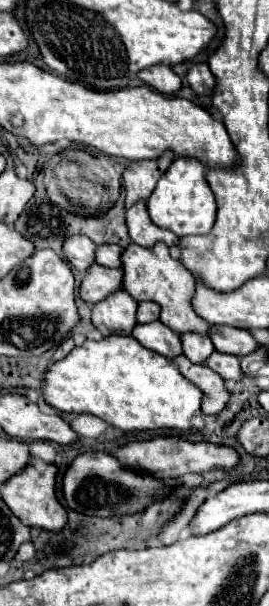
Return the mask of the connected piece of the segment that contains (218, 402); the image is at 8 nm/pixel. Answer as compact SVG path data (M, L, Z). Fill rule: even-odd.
M183 355L175 359L175 365L179 367L183 377L187 377L193 385L197 385L203 391L201 411L205 415L217 415L229 405L231 393L227 391L223 377L219 377L213 369L209 369L207 365L195 365L187 361L187 357Z

